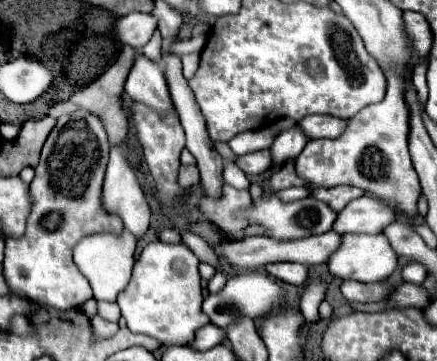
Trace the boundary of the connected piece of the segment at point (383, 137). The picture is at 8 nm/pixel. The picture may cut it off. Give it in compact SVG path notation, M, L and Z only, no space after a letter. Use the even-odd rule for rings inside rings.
M400 63L386 67L386 97L380 103L364 107L352 119L348 119L348 125L340 137L310 141L295 160L297 175L316 187L360 187L368 195L378 197L380 201L396 207L396 213L416 217L420 183L408 153L410 111L404 99L404 73L406 69Z

